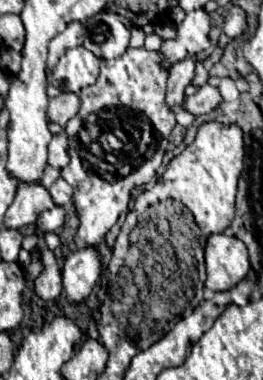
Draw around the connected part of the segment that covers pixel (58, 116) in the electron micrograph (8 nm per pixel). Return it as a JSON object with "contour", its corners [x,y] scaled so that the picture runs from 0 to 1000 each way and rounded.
{"contour":[[[228,245],[221,255],[190,261],[183,318],[243,334],[259,313],[274,313],[297,297],[297,287],[304,287],[304,261],[289,245]]]}

